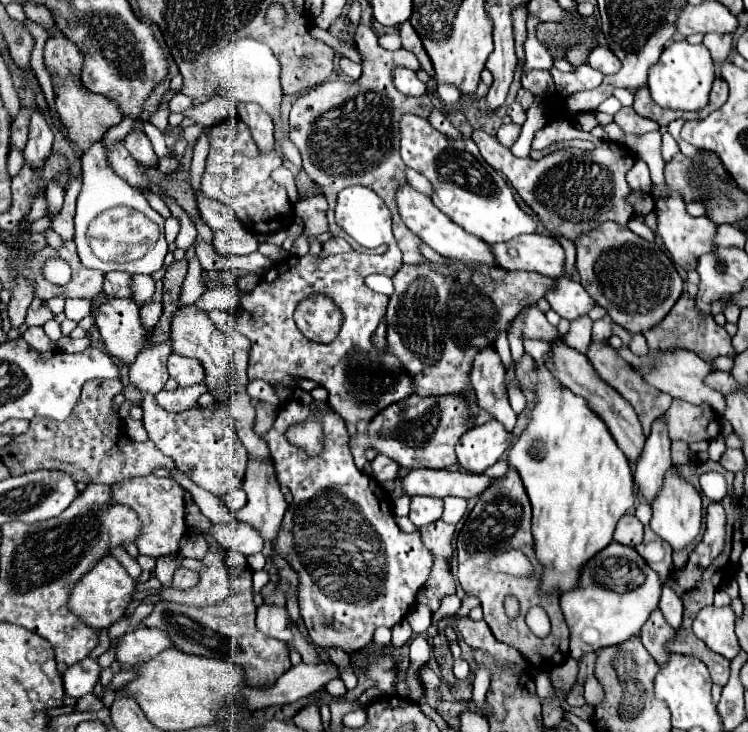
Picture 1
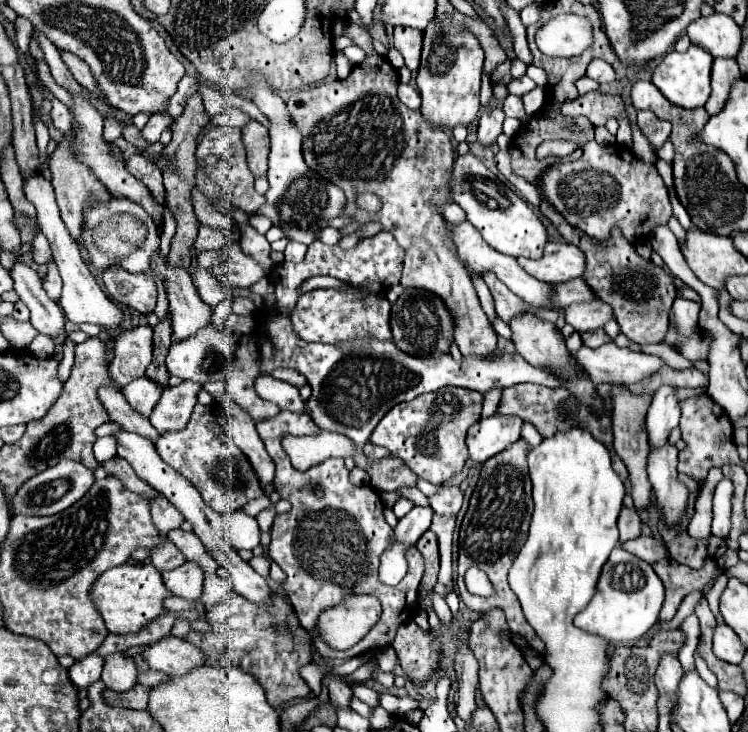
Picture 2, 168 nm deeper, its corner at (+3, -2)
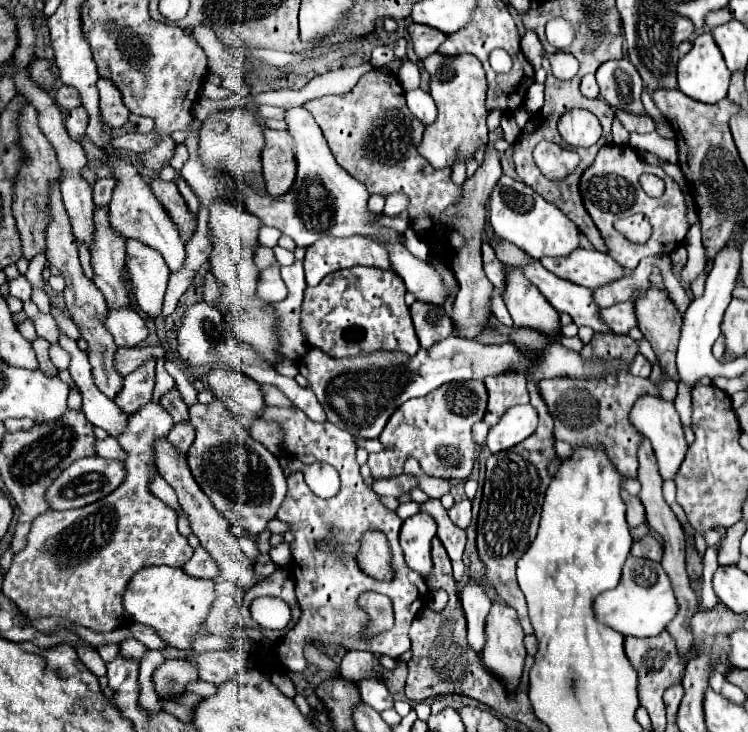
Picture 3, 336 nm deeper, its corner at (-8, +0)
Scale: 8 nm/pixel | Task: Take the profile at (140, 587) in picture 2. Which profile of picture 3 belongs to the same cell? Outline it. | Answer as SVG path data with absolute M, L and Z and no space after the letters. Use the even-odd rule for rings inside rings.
M172 566L140 568L140 572L130 578L124 590L124 610L132 616L132 620L152 628L168 646L178 650L190 650L192 640L200 634L206 634L202 624L214 600L216 590L212 580L186 576L182 568Z

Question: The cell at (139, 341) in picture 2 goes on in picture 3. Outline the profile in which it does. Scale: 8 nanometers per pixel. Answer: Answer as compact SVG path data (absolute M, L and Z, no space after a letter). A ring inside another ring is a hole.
M154 358L146 360L140 368L136 368L124 378L124 388L120 396L116 398L116 402L120 404L120 408L124 408L124 412L128 412L128 416L136 412L140 404L146 404L152 398L154 380L156 380L156 360Z

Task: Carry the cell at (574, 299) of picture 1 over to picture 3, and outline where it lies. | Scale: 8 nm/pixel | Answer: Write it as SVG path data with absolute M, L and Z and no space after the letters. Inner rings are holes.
M622 302L622 304L614 304L614 306L608 306L608 308L602 308L600 310L600 318L616 334L628 334L628 330L638 324L638 320L634 316L632 302Z

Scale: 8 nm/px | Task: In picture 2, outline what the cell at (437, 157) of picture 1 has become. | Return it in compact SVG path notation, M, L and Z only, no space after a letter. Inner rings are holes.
M465 154L463 160L455 160L451 174L451 192L453 200L465 210L467 220L483 234L483 238L499 252L525 258L541 258L547 238L547 228L539 220L539 214L529 206L515 190L499 180L483 162L473 154Z

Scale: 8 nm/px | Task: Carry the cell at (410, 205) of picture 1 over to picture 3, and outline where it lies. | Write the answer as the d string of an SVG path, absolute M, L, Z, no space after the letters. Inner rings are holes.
M530 258L526 266L520 266L520 272L536 284L542 296L558 312L570 314L576 326L590 326L594 332L612 332L610 328L604 328L604 322L598 316L600 308L592 304L592 290L554 276L534 258Z

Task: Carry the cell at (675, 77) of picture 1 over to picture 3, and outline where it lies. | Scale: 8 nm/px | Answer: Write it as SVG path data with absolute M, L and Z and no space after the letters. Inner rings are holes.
M704 32L694 40L692 50L680 58L676 72L678 72L678 90L682 90L692 100L698 100L704 104L716 104L728 92L730 70L726 68L724 58L720 56L720 50L716 48L710 32Z

